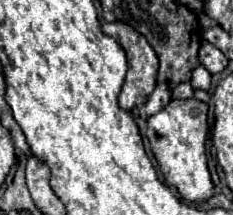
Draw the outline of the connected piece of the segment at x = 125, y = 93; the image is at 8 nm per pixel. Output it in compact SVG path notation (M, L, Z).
M104 23L102 31L108 37L116 39L128 57L128 75L118 97L120 107L130 111L144 105L144 101L154 91L158 77L158 57L154 49L148 45L146 37L134 31L128 23Z

